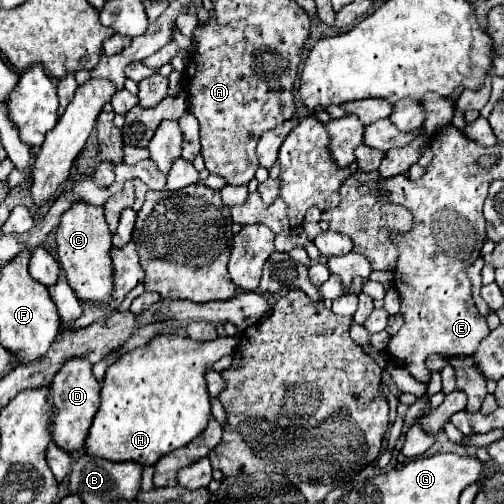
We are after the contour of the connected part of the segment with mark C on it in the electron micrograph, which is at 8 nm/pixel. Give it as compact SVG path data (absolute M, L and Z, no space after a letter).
M83 201L73 203L69 211L63 213L57 227L57 257L71 289L81 301L93 305L107 305L113 299L113 263L111 263L111 231L105 223L103 207L93 207Z

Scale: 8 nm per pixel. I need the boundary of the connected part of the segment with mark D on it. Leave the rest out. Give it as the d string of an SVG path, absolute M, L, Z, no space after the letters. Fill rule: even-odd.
M71 357L63 363L59 373L51 383L51 397L55 401L55 417L53 417L53 439L65 451L75 451L83 447L91 421L99 409L99 391L101 383L95 379L91 371L91 363L85 357Z

